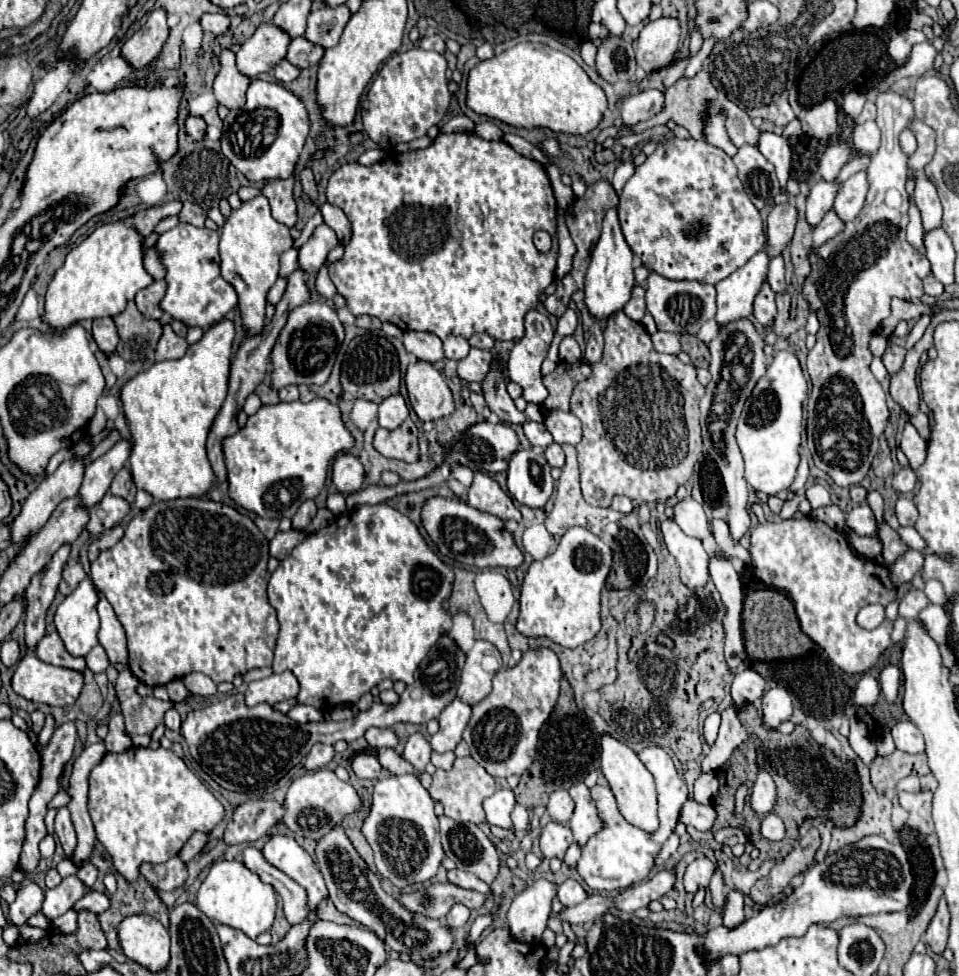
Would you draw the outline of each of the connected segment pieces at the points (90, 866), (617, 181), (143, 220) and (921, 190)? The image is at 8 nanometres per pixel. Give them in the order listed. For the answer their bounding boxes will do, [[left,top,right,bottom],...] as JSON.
[[76,863,98,887],[612,161,636,195],[132,201,182,237],[914,173,942,233]]

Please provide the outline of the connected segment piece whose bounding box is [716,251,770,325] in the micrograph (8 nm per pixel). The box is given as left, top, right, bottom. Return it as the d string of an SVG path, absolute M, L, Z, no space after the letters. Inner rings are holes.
M758 251L754 257L746 261L746 265L738 267L730 277L716 283L718 291L716 321L720 325L748 317L752 313L754 297L766 283L768 263L770 255L766 251Z

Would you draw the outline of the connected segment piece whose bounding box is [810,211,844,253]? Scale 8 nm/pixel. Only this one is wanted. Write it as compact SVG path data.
M830 211L812 231L812 243L810 243L812 253L816 253L818 247L822 247L832 237L836 237L842 229L844 229L844 223L840 223L840 219L836 219L836 213Z

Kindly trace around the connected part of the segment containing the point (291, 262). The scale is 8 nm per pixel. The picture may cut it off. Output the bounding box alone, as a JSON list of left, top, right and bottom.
[280,249,298,277]

